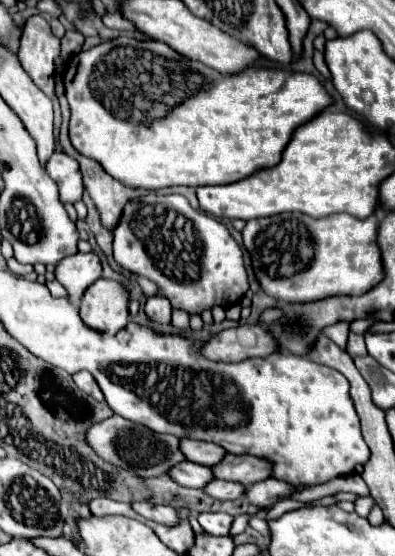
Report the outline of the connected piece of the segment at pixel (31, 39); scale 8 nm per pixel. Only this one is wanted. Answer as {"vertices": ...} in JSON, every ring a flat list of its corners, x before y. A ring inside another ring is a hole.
{"vertices":[[42,16,28,18,20,40,20,64,34,84,52,100,54,128,59,130,62,123,60,104,54,94,54,60,60,56,60,40,52,34,50,24]]}

